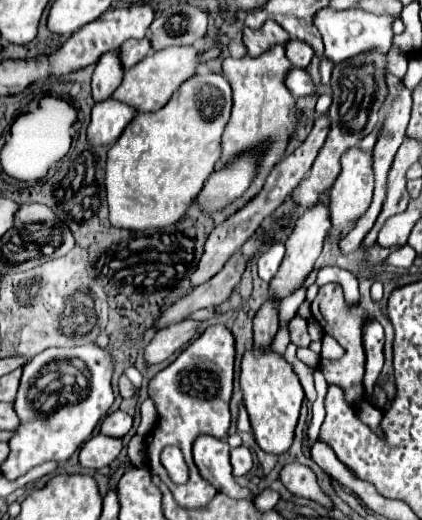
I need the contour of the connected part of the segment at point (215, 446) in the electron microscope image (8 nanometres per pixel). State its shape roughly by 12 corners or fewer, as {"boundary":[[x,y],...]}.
{"boundary":[[211,435],[193,443],[203,479],[231,499],[255,495],[235,483],[229,443]]}

